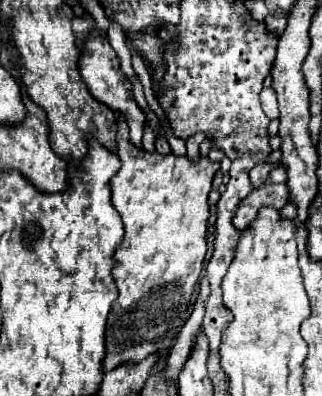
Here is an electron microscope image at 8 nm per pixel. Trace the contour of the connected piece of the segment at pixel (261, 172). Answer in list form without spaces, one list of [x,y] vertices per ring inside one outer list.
[[[267,162],[255,166],[255,168],[251,170],[251,186],[253,186],[253,188],[259,188],[261,184],[265,184],[265,180],[267,180],[267,176],[269,176],[269,172],[271,172],[273,168],[275,168],[275,166],[273,166],[273,164],[267,164]]]

